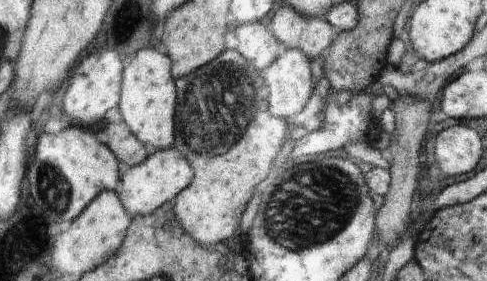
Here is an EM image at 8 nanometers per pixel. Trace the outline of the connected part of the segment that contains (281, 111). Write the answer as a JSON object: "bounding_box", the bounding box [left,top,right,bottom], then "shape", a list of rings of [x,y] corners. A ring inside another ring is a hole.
{"bounding_box":[262,48,314,119],"shape":[[[287,48],[262,74],[269,86],[269,112],[274,117],[291,119],[304,109],[314,83],[310,63],[301,49]]]}

